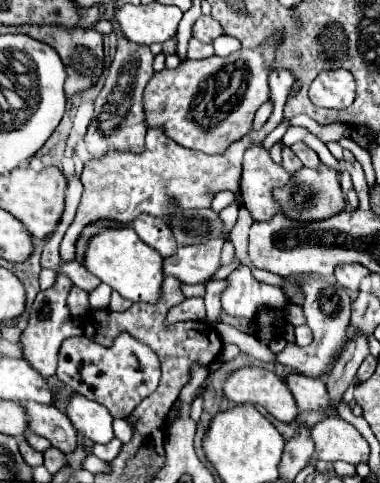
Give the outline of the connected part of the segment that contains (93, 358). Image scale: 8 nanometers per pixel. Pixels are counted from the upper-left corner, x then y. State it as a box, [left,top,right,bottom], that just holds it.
[56,331,160,417]

